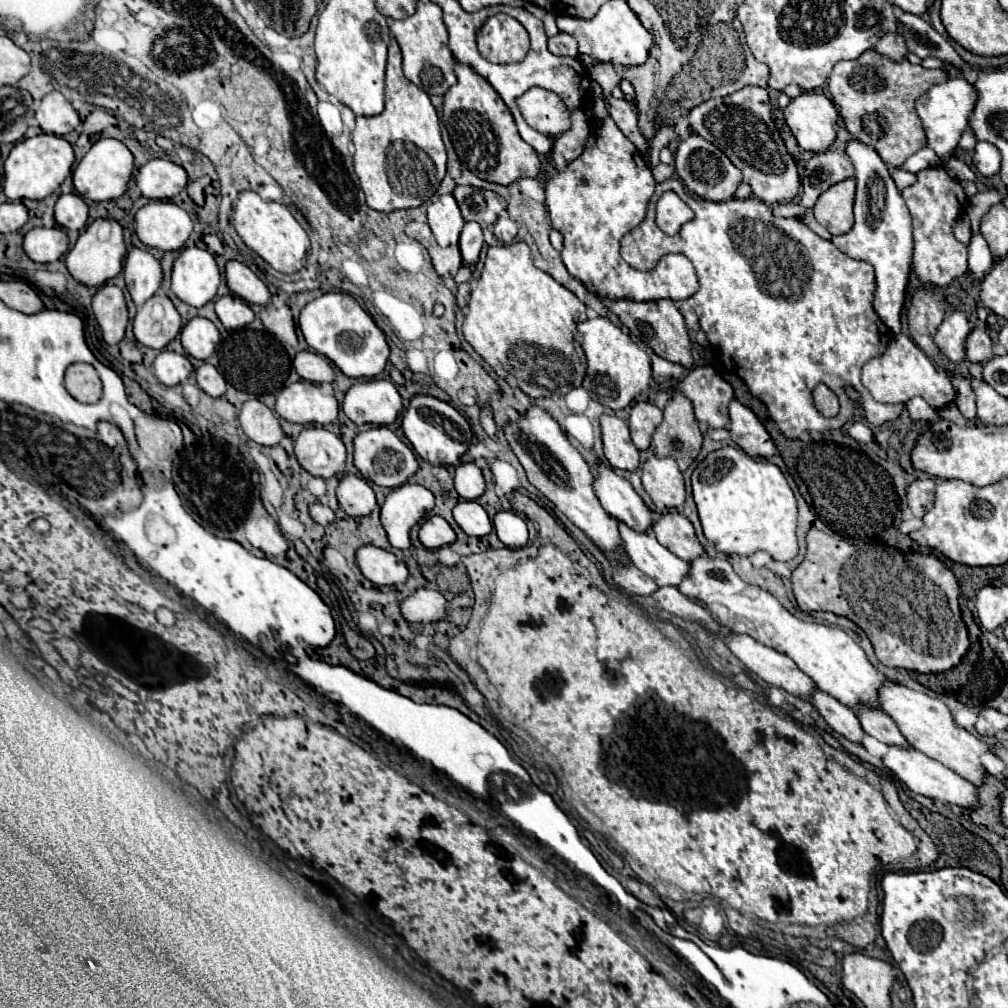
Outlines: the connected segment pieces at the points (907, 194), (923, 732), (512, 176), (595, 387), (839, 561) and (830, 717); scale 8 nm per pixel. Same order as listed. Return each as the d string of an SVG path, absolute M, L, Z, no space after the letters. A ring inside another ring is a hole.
M926 168L918 172L918 182L902 190L902 198L912 216L914 258L912 266L924 284L946 288L956 276L966 274L968 248L952 236L952 226L962 212L962 202L956 196L966 196L960 182L950 178L944 168Z
M888 680L878 688L876 694L878 694L880 710L894 720L900 734L908 740L910 746L914 746L922 754L942 762L944 766L948 766L950 770L954 770L956 774L960 774L962 778L970 780L976 786L984 782L986 770L980 762L980 756L990 752L990 748L982 740L974 738L968 730L956 726L950 710L946 708L946 704L942 700L916 692L916 690L910 690L898 682L888 682Z
M456 62L454 72L458 82L444 94L442 120L460 162L478 178L502 186L508 186L524 176L536 178L540 174L540 158L536 150L518 134L514 118L500 94L486 78L466 64Z
M594 318L578 324L576 340L582 344L588 370L584 376L584 390L588 396L612 410L626 408L638 394L642 394L650 382L652 382L652 370L650 370L650 356L616 324L612 324L608 318Z
M810 528L808 552L792 572L792 590L802 610L826 610L846 616L870 638L884 666L938 674L954 668L970 640L958 606L954 574L934 554L904 554L882 546L882 552L862 552L837 534Z
M814 690L808 696L808 700L812 702L812 706L818 710L818 714L826 720L826 724L832 730L836 730L838 734L846 736L848 740L852 740L856 744L864 738L864 730L856 718L856 714L848 706L840 704L836 698L832 698L830 694L826 694L822 690Z

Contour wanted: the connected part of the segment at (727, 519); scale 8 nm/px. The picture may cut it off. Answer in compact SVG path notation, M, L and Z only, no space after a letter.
M722 446L720 450L710 452L692 472L692 498L696 502L704 536L718 552L726 556L730 554L752 556L758 550L766 550L774 560L780 562L792 560L798 554L796 498L784 474L772 462L752 458L742 448L736 446Z

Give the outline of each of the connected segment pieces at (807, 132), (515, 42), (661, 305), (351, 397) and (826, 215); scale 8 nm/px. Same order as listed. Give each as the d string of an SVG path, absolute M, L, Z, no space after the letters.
M802 92L784 108L784 120L802 150L826 152L836 140L838 112L824 94Z
M496 14L488 18L478 32L478 48L486 60L510 64L526 56L530 38L518 20L508 14Z
M608 300L608 308L620 318L620 322L636 336L640 342L648 344L660 358L682 364L684 368L692 368L692 354L690 354L690 338L686 330L684 316L680 314L678 306L670 300L654 300L654 302L634 302L634 300Z
M378 378L354 384L344 396L342 410L354 424L386 426L402 410L402 398L390 380Z
M848 178L830 186L814 204L814 218L832 234L846 234L854 226L854 180Z

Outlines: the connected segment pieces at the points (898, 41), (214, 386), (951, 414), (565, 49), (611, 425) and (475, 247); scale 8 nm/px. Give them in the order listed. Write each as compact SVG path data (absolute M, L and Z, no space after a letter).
M888 32L888 34L884 34L884 36L878 40L876 52L882 54L882 56L892 58L892 60L896 60L896 62L900 62L902 58L906 58L906 52L908 52L908 50L906 50L906 42L904 42L904 38L902 38L900 34Z
M204 362L196 370L196 380L198 380L198 386L212 398L222 398L226 394L226 380L224 380L224 376L208 362Z
M952 404L952 406L948 406L948 408L942 408L940 412L938 412L942 418L946 418L946 420L952 420L954 424L964 424L966 420L960 416L960 410L956 408L956 404Z
M556 34L548 38L548 50L556 56L578 56L578 44L568 34Z
M600 416L604 456L608 458L612 468L620 470L636 470L640 464L640 452L630 442L630 430L626 420L618 416Z
M466 222L460 234L460 252L466 264L476 264L482 250L482 228L476 222Z

